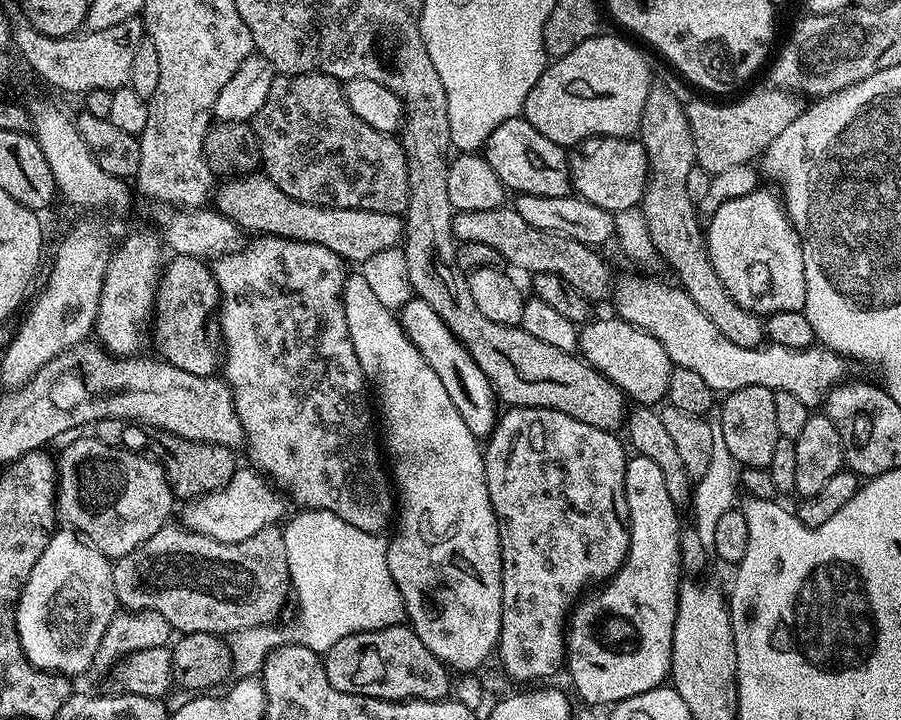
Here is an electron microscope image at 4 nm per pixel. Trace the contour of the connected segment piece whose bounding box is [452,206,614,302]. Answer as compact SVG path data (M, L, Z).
M515 207L474 208L460 210L452 218L452 234L457 241L482 242L486 246L498 250L501 261L505 265L513 264L527 274L558 274L578 294L582 294L589 302L604 300L613 295L614 275L612 268L599 256L595 247L578 242L569 236L563 236L550 230L538 230L538 226L530 226L518 214Z

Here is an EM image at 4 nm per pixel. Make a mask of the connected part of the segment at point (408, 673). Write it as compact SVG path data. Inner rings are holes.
M404 622L341 638L322 659L330 686L346 694L379 700L443 700L449 695L450 670L426 650L422 638Z

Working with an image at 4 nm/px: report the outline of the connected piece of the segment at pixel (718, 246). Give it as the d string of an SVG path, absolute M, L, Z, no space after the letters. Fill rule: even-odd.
M757 186L753 192L742 194L740 198L730 198L726 202L722 202L722 206L718 206L716 212L711 213L709 222L706 224L706 247L708 249L708 257L714 266L714 274L718 274L718 278L722 278L722 286L726 286L726 290L730 290L730 298L734 298L734 302L738 302L740 308L745 308L751 312L755 312L761 318L767 318L773 312L781 312L782 310L794 310L795 312L803 312L804 303L806 302L806 274L804 273L804 255L802 254L802 246L800 245L800 236L796 233L796 227L792 224L792 220L784 211L784 202L779 195L776 196L772 192L767 192L764 186Z

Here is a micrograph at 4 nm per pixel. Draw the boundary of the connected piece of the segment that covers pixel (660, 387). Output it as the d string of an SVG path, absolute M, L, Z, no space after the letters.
M619 318L611 319L593 319L579 329L579 355L597 368L607 380L613 380L629 401L636 400L632 402L640 406L659 405L668 395L670 374L674 367L662 342L630 322Z

